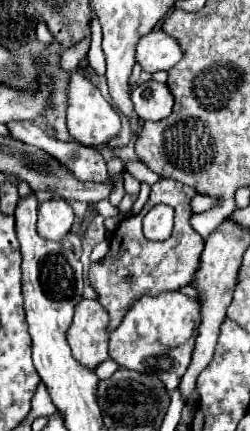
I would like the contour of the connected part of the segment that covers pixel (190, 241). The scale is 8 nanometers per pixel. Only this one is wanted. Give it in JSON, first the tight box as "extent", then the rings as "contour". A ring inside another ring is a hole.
{"extent":[90,179,204,333],"contour":[[[158,179],[152,189],[146,205],[138,215],[128,215],[120,225],[116,227],[112,239],[110,239],[110,251],[106,253],[104,259],[90,263],[90,285],[98,293],[100,305],[108,311],[110,323],[106,327],[108,333],[112,333],[122,317],[128,313],[128,309],[144,295],[162,295],[168,291],[178,291],[184,285],[192,283],[196,265],[200,263],[200,253],[204,248],[204,240],[200,237],[192,225],[192,207],[190,201],[198,191],[194,187],[186,185],[174,185],[172,179]],[[158,203],[166,203],[174,209],[174,231],[170,239],[166,241],[150,241],[142,233],[142,217]],[[124,277],[132,277],[128,283]]]}

